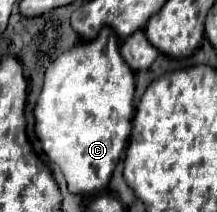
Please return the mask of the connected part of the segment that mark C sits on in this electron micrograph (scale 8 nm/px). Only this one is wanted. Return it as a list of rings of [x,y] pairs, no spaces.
[[[108,26],[102,28],[98,38],[90,42],[82,42],[74,46],[74,50],[60,54],[50,64],[50,70],[46,70],[44,86],[34,108],[36,136],[42,142],[42,148],[48,154],[48,158],[60,166],[70,192],[98,194],[100,190],[108,186],[112,172],[130,138],[132,116],[134,116],[134,102],[132,102],[134,88],[136,88],[134,74],[126,70],[126,64],[122,62],[122,56],[118,54],[118,38],[114,30],[110,30]]]

